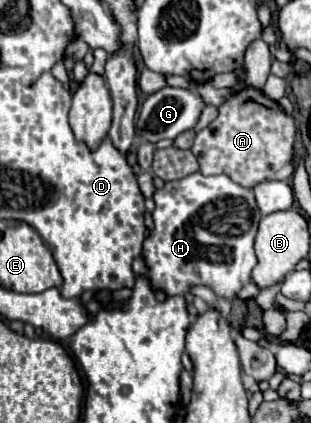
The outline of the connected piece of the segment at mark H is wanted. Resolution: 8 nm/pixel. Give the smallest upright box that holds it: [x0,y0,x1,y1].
[143,173,259,299]

